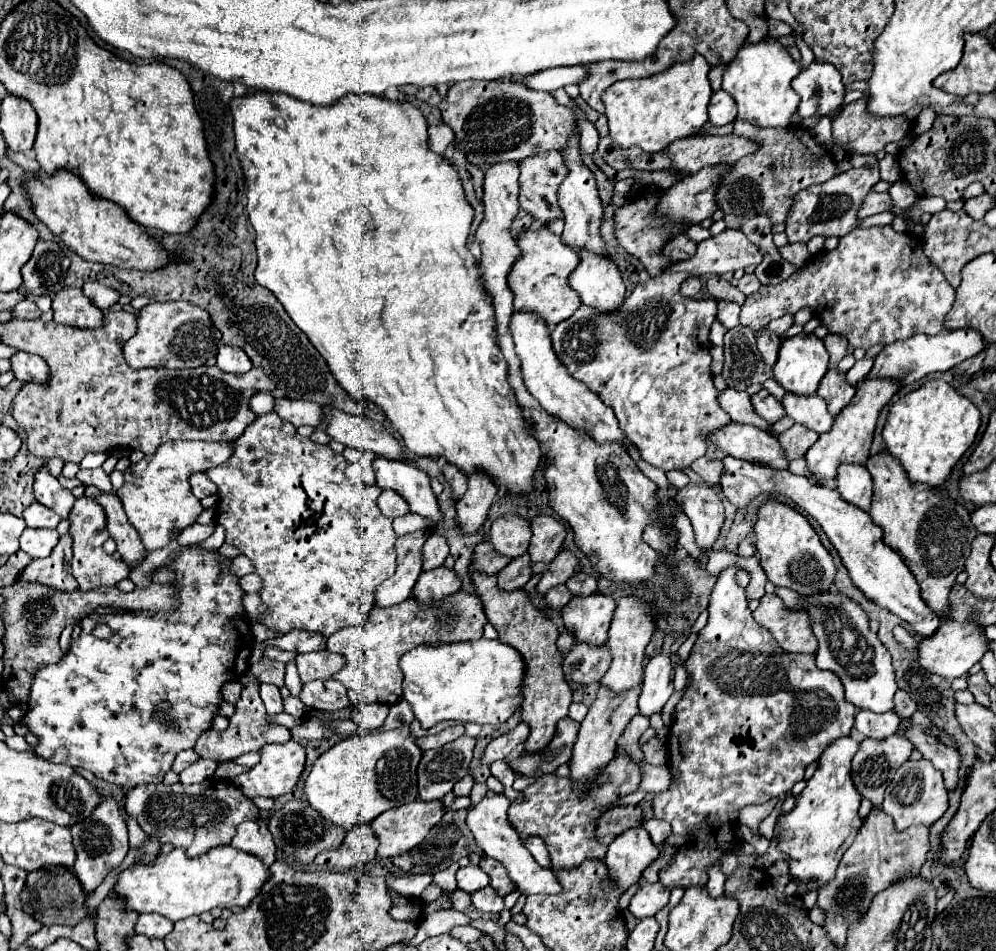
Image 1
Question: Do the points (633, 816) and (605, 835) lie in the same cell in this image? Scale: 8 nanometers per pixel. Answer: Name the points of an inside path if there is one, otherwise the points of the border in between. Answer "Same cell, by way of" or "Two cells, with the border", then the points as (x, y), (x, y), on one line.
Same cell, by way of (619, 828)

